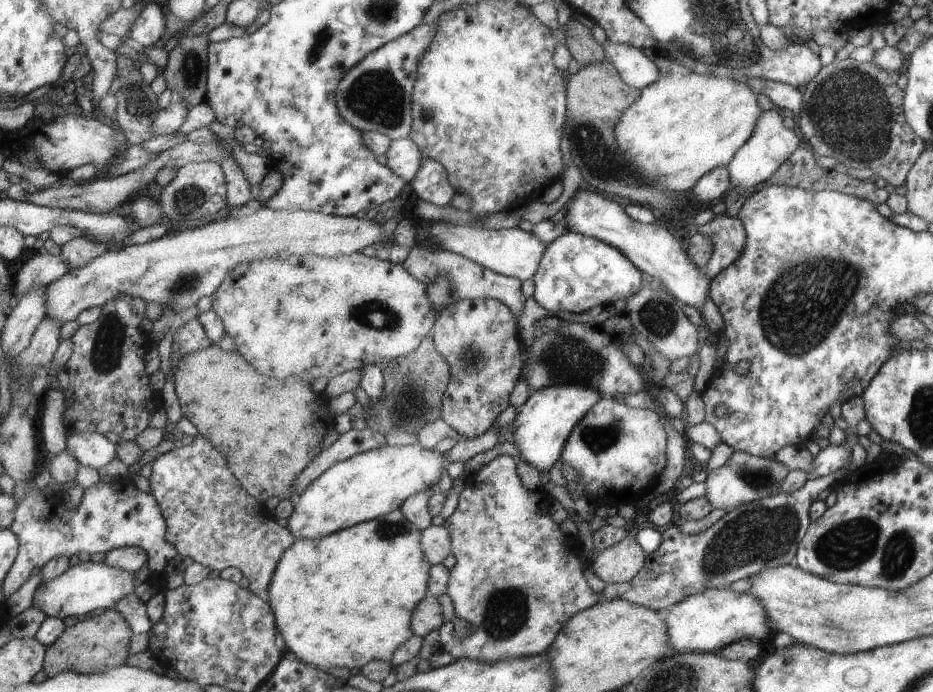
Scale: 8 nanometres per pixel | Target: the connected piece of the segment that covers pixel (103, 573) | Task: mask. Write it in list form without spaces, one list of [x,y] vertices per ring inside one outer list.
[[[92,561],[80,562],[68,569],[68,572],[58,578],[44,583],[36,591],[34,604],[45,610],[50,617],[68,618],[76,616],[87,618],[93,614],[114,608],[119,600],[130,593],[134,593],[134,573],[111,567],[108,563],[96,563]]]

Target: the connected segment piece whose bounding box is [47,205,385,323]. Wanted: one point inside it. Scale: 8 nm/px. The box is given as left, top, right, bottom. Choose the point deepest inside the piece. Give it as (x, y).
(178, 269)

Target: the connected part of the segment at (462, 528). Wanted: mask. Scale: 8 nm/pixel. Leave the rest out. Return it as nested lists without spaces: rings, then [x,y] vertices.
[[[499,455],[488,464],[483,465],[477,472],[466,476],[465,488],[459,494],[459,502],[454,513],[445,520],[445,527],[450,531],[451,536],[451,554],[457,560],[456,565],[450,571],[447,594],[452,599],[455,606],[455,617],[460,620],[466,620],[468,624],[476,626],[476,631],[472,636],[465,640],[456,640],[454,638],[454,624],[448,621],[442,628],[439,628],[441,638],[441,649],[449,652],[455,659],[471,658],[475,661],[484,661],[493,663],[499,660],[512,657],[535,655],[547,650],[555,642],[559,632],[577,613],[594,606],[600,601],[606,600],[601,592],[592,590],[592,580],[588,580],[588,568],[590,560],[580,548],[576,548],[576,540],[572,540],[572,535],[564,532],[564,524],[556,520],[556,499],[552,498],[548,488],[534,489],[531,491],[525,487],[524,482],[518,471],[517,460],[510,455]]]

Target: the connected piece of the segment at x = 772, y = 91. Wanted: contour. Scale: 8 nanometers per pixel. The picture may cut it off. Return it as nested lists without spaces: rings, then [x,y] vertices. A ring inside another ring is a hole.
[[[751,78],[746,80],[750,88],[758,94],[766,94],[775,104],[776,108],[797,117],[803,107],[803,95],[797,88],[786,83],[770,79]]]

